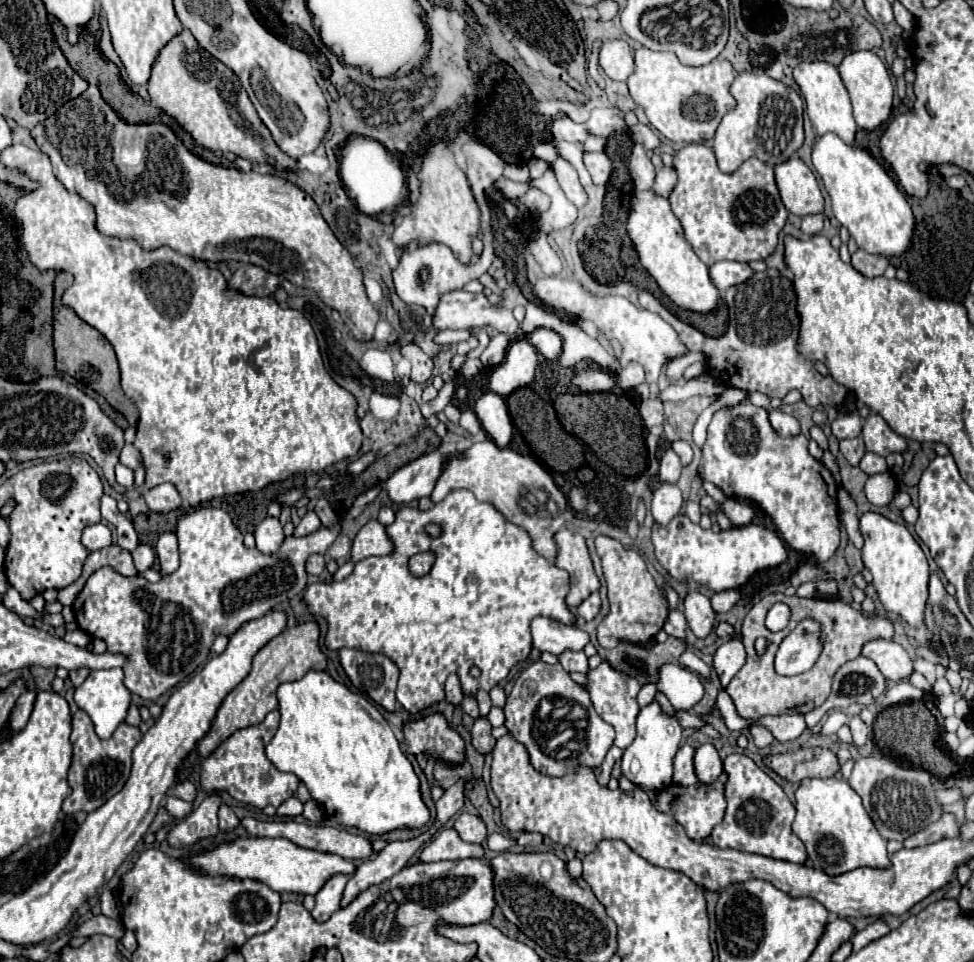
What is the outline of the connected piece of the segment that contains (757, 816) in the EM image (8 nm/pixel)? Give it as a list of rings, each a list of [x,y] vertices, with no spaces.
[[[730,755],[730,765],[726,763],[728,783],[726,783],[727,807],[722,823],[712,829],[712,843],[716,847],[730,847],[746,853],[758,853],[772,859],[784,859],[792,863],[806,861],[806,849],[798,835],[792,831],[794,805],[782,791],[782,787],[768,777],[748,755]]]

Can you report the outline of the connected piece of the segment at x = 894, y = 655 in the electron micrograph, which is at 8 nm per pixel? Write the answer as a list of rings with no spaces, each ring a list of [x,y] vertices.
[[[874,639],[864,645],[861,652],[870,658],[888,681],[902,681],[912,675],[912,659],[902,645],[886,639]]]

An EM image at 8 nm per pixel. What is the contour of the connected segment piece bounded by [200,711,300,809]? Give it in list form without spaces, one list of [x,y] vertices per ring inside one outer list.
[[[270,711],[260,725],[252,725],[252,727],[236,731],[224,743],[220,743],[220,747],[212,755],[208,755],[206,759],[200,759],[202,789],[206,793],[228,791],[236,801],[242,801],[246,805],[254,805],[260,809],[264,809],[266,805],[278,807],[282,805],[282,801],[296,797],[296,791],[300,785],[298,777],[292,773],[278,771],[264,755],[264,747],[274,737],[278,729],[278,721],[280,721],[278,711]]]

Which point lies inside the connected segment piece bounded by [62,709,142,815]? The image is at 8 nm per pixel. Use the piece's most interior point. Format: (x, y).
(99, 768)

